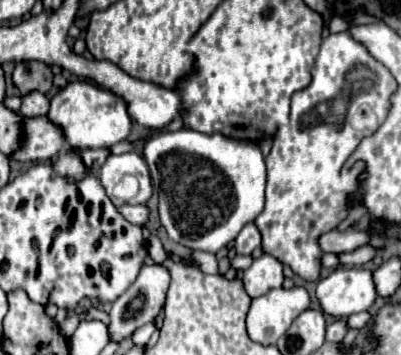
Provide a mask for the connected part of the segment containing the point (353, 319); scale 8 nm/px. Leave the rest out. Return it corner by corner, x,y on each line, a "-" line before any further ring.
359,312
359,314
353,314
347,318
349,328
365,328
371,324
371,320
373,320
371,312

